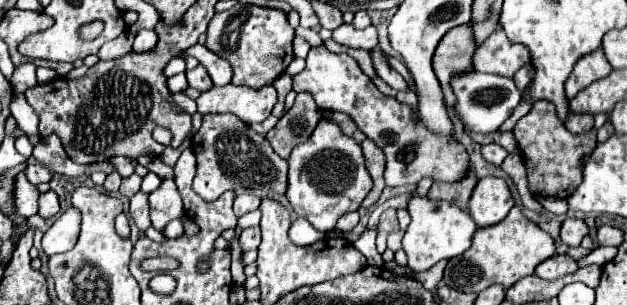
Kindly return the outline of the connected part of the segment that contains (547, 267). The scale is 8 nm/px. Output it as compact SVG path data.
M553 255L541 265L537 265L535 275L539 275L539 279L545 279L545 281L555 281L573 273L575 269L577 269L577 263L569 255Z

